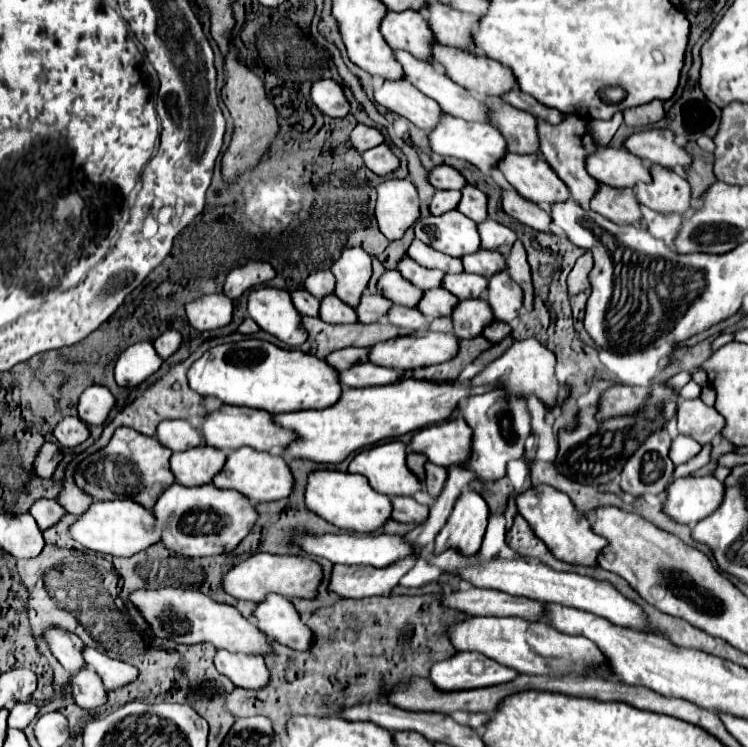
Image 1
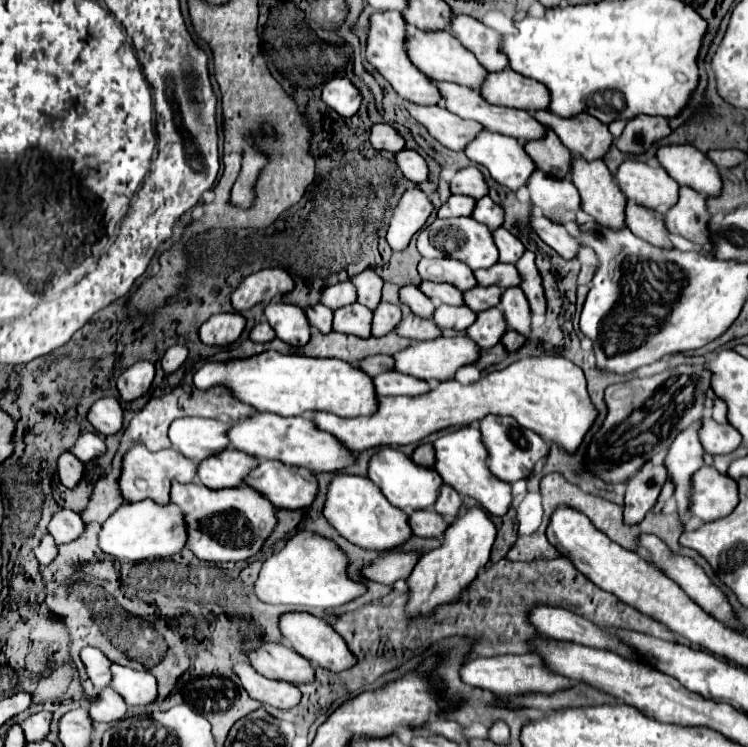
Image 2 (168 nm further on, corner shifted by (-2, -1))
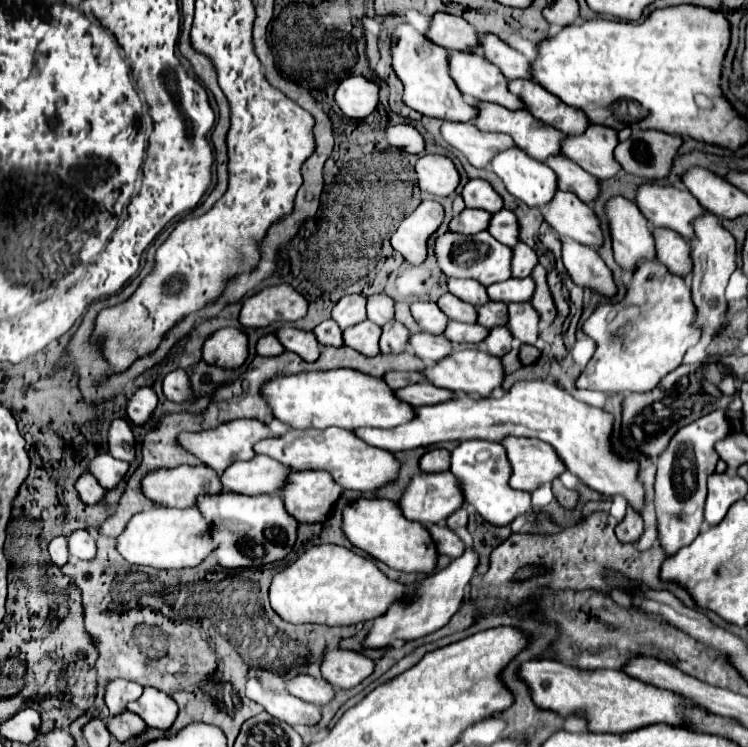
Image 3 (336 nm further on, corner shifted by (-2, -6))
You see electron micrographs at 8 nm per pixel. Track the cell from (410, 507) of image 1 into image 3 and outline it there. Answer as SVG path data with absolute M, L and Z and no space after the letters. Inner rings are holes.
M432 524L432 526L428 526L428 532L436 544L438 554L446 554L450 558L456 558L458 554L464 552L462 540L446 524Z

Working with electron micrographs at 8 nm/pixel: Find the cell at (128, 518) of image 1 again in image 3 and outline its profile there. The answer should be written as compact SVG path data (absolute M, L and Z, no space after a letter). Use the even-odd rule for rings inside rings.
M152 506L140 514L136 514L124 528L124 532L116 538L118 554L136 566L152 566L160 570L178 570L188 566L198 566L214 548L214 540L210 536L210 526L198 512L198 508L162 508Z

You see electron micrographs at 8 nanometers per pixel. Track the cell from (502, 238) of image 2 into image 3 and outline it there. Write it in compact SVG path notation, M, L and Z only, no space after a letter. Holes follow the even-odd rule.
M518 242L512 250L514 250L514 258L512 258L512 264L510 264L512 276L514 278L526 278L526 276L530 276L532 268L538 262L536 252L530 246L526 246L524 242Z

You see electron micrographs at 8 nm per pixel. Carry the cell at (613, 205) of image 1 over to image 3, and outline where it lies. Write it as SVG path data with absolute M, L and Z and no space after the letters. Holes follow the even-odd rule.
M652 228L652 238L656 244L656 258L674 274L690 274L690 242L670 228Z

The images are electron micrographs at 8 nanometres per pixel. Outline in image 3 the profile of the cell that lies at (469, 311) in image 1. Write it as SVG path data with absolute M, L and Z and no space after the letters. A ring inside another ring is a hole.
M498 326L488 332L488 336L482 342L482 348L492 356L504 356L510 350L510 344L512 344L512 336L508 326Z

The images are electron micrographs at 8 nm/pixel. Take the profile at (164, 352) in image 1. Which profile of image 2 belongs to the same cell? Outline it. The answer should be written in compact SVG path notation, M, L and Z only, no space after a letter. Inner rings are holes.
M174 345L174 347L170 347L170 349L166 351L164 359L162 359L162 369L164 369L166 373L178 371L180 365L184 363L186 355L188 355L188 349L186 349L184 345Z

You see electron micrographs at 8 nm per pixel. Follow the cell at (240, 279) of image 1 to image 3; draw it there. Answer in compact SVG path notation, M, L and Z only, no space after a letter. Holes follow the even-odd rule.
M290 284L266 286L244 300L240 324L244 328L260 328L272 322L296 322L306 316L306 300Z

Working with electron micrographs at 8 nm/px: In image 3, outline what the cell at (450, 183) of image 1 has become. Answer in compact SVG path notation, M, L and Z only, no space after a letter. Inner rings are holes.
M468 180L462 190L462 198L468 208L480 208L490 214L502 208L502 198L486 180Z

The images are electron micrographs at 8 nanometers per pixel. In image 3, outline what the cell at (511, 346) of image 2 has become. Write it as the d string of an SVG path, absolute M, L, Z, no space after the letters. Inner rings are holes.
M520 346L520 362L522 364L534 364L536 360L538 360L538 356L540 356L540 350L536 348L536 346Z

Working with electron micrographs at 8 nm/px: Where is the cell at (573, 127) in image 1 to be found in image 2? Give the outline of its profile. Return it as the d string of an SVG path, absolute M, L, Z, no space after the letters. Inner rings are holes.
M574 153L572 159L572 169L570 169L570 179L576 185L576 189L580 191L582 197L582 209L592 215L596 219L598 225L602 227L610 227L610 229L622 229L624 227L624 209L626 209L626 195L622 193L622 189L618 187L618 183L614 181L612 173L608 171L608 167L604 165L602 159L596 161L584 161L580 155Z

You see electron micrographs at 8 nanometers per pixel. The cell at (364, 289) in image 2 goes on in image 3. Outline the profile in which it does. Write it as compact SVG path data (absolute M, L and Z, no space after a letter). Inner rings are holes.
M386 294L368 296L366 308L368 308L368 318L378 326L384 326L394 316L394 300Z

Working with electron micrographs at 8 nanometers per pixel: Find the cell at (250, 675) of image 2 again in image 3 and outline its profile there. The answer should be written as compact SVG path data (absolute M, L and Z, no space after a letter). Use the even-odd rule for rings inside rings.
M250 678L246 682L246 696L256 704L264 706L266 712L290 726L296 724L318 724L320 708L316 704L308 704L298 700L286 692L274 692L262 686L258 678Z

